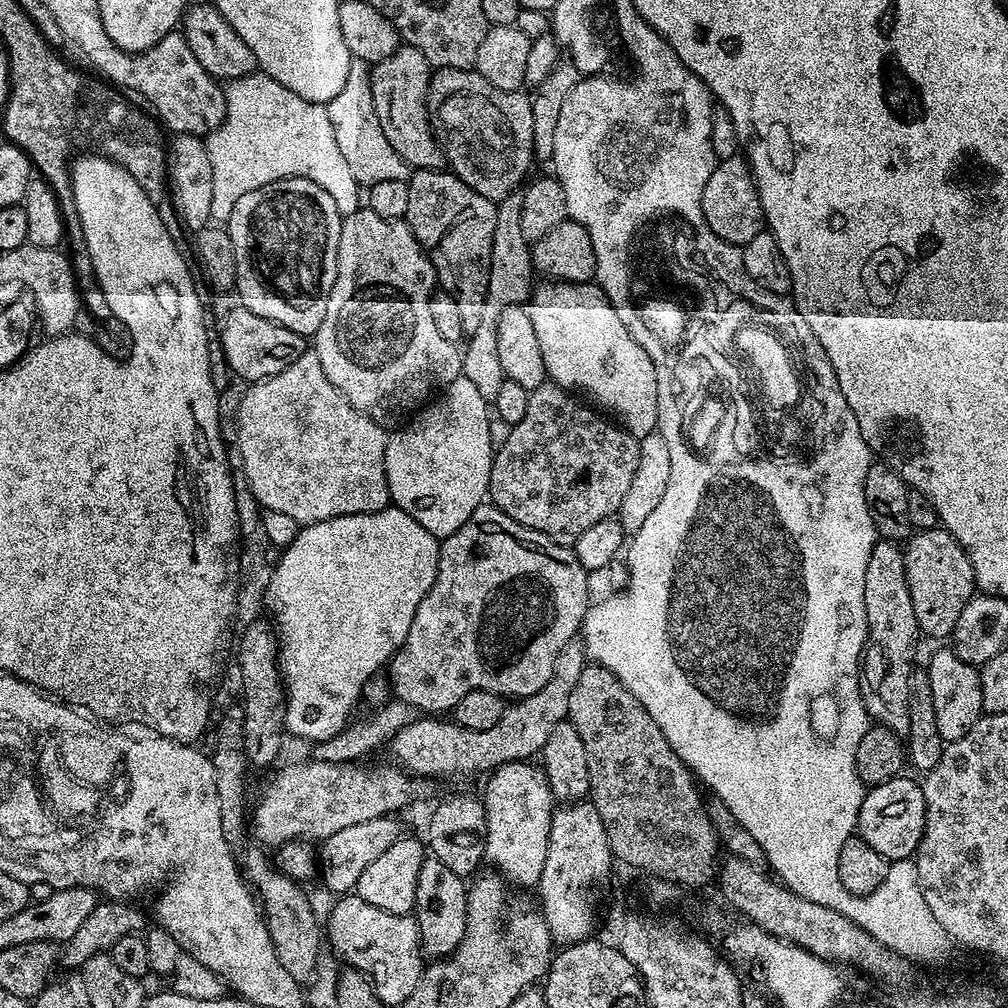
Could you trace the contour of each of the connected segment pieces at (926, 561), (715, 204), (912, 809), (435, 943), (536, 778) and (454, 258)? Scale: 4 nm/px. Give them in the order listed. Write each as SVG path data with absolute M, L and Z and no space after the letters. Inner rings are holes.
M942 526L913 531L903 553L910 602L914 602L914 618L918 618L921 633L925 637L951 637L954 622L958 622L958 614L962 614L962 606L966 606L977 591L970 558L962 545Z
M737 154L717 163L714 174L710 174L710 182L706 182L700 205L704 223L728 244L743 246L750 242L750 238L765 231L766 221L756 179L752 177L752 165L743 155Z
M901 774L892 780L887 780L881 784L871 785L865 791L864 801L860 807L860 813L856 819L856 832L861 840L866 842L866 846L871 846L873 850L878 850L889 862L893 860L907 860L915 857L916 848L920 844L920 839L924 833L924 823L926 822L926 802L924 801L924 789L919 783L916 784L908 777L908 774Z
M429 855L422 862L422 870L418 870L418 890L416 891L416 907L414 915L420 931L422 952L428 958L443 958L456 949L462 942L466 930L466 902L468 888L465 877L454 874L438 858Z
M528 760L502 764L487 780L482 795L486 814L484 860L492 863L497 868L493 869L505 881L517 880L524 887L521 889L535 889L542 878L542 866L546 866L546 846L550 846L550 822L554 811L550 782L539 763Z
M417 168L409 175L410 206L406 206L404 220L427 252L430 262L436 271L436 279L443 291L449 292L458 302L458 311L462 317L462 330L471 334L478 330L478 322L482 322L482 310L486 310L486 294L490 278L490 254L494 246L494 226L496 225L496 204L487 200L478 190L466 186L464 180L459 180L455 172L439 168Z

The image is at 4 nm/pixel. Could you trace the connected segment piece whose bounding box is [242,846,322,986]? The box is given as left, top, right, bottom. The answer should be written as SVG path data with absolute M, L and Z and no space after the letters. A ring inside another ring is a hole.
M255 846L242 856L242 868L258 897L258 903L264 914L264 921L270 930L270 938L274 942L274 950L278 954L278 962L286 966L286 971L301 986L311 981L316 964L318 950L322 946L322 928L316 925L316 912L303 892L301 885L284 872L270 859L263 847ZM264 851L264 852L263 852ZM252 879L252 880L251 880Z

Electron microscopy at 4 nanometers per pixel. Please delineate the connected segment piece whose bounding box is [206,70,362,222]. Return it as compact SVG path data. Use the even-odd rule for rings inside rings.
M259 70L251 72L249 76L227 81L223 90L226 100L224 121L206 140L210 166L214 170L214 195L210 202L213 221L227 222L238 198L250 194L250 190L258 190L258 186L266 186L270 182L291 176L306 178L314 182L314 186L322 186L322 190L326 190L326 194L334 198L334 206L338 206L341 217L354 214L362 207L362 186L354 178L354 173L350 171L346 157L334 138L334 126L330 126L330 114L325 105L298 98L294 90L286 90L282 82L274 82L274 78Z

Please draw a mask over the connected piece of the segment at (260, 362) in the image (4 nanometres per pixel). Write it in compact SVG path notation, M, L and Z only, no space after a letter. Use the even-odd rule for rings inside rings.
M234 306L224 320L219 321L218 337L225 360L233 377L255 382L265 380L274 374L282 374L290 362L298 362L298 358L306 350L305 337L294 334L294 330L286 330L286 326L270 322L243 306Z

